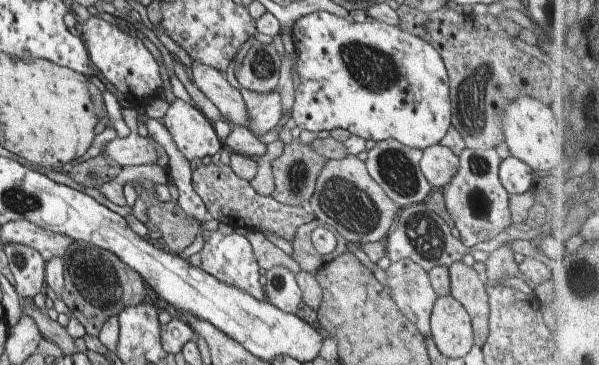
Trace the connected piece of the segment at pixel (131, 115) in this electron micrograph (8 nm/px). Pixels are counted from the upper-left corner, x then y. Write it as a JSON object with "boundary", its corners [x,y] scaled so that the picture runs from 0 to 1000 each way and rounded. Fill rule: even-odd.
{"boundary":[[[204,299],[204,323],[217,351],[219,364],[210,378],[187,381],[174,403],[174,425],[194,438],[200,452],[255,452],[262,447],[264,425],[247,378],[230,367],[229,299]]]}

